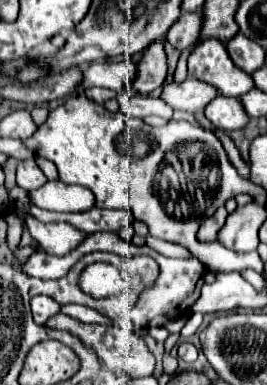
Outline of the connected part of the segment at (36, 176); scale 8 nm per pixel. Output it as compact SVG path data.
M34 158L20 162L20 166L18 166L18 170L16 170L16 184L18 184L20 188L24 188L26 192L30 192L30 190L36 190L36 188L44 186L44 182L46 182L46 176L44 176L42 170L36 166Z

